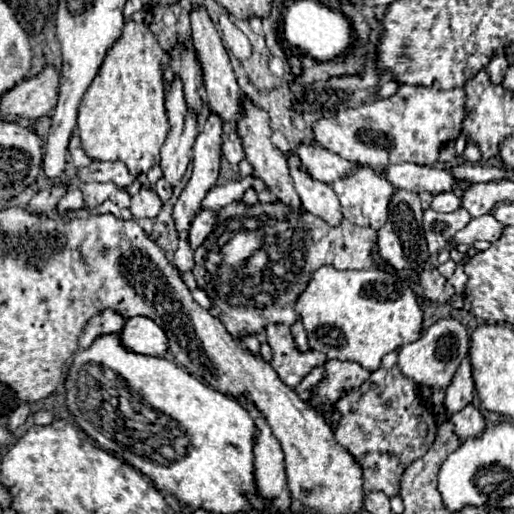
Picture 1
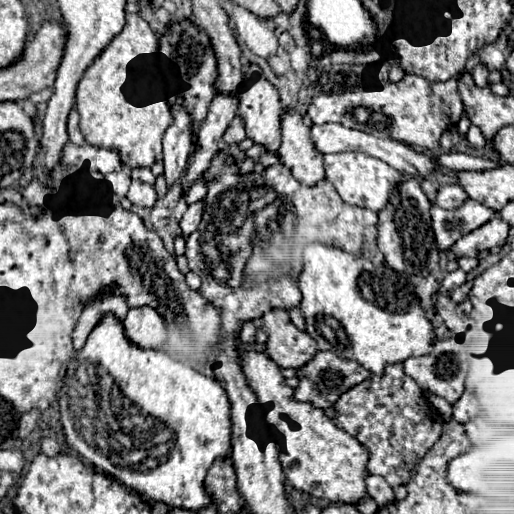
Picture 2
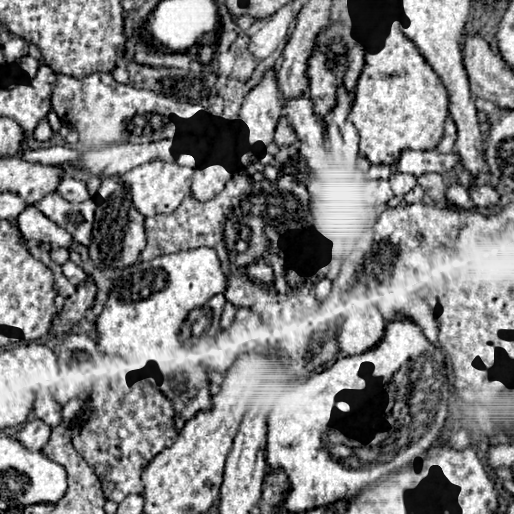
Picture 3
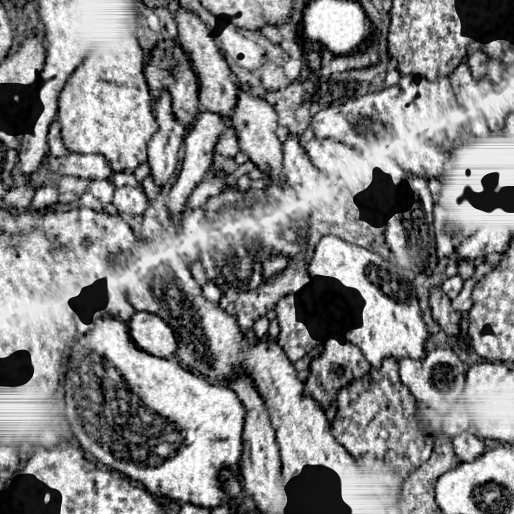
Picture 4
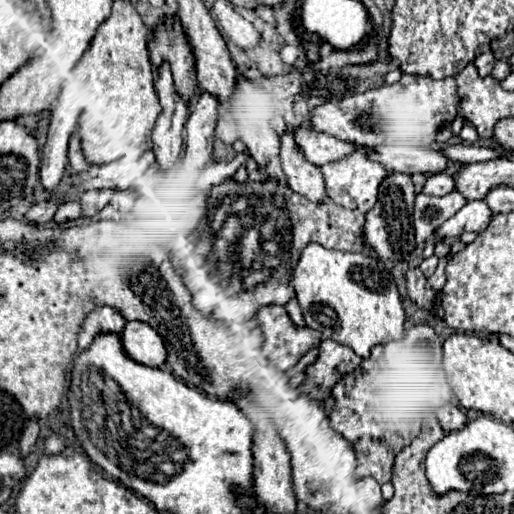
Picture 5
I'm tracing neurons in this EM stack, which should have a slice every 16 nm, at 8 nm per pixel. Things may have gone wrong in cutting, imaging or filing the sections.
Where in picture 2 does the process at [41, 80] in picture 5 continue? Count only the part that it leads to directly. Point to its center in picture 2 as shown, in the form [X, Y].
[36, 69]

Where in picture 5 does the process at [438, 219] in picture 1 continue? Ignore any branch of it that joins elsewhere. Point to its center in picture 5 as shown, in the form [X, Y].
[431, 213]

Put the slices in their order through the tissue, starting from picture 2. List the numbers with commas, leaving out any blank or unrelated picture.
2, 3, 4, 5, 1

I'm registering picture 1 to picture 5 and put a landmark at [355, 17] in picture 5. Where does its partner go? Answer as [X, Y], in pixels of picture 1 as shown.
[335, 28]

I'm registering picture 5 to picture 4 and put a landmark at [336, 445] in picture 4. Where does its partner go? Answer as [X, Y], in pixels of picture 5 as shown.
[335, 434]

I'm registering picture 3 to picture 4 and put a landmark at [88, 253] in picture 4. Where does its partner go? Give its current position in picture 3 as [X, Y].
[419, 249]

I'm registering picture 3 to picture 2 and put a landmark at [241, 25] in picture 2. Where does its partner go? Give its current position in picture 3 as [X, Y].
[282, 25]

